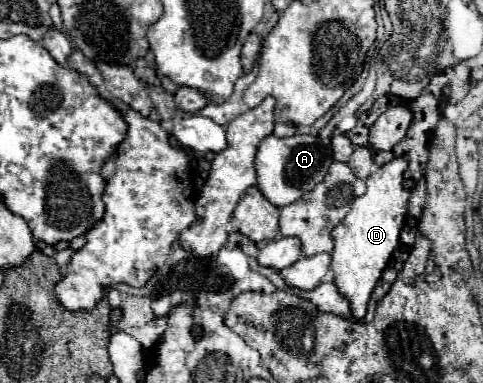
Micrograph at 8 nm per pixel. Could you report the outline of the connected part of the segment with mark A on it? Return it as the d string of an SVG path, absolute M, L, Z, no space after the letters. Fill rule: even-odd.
M271 134L259 144L255 156L257 188L269 202L283 208L299 200L305 192L313 190L313 186L321 182L321 178L325 178L331 164L333 164L333 152L329 146L323 146L319 136L295 134L291 138L277 138L275 134Z

